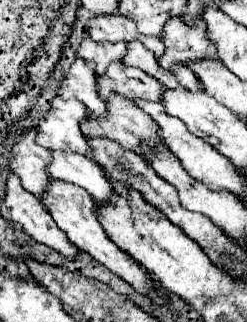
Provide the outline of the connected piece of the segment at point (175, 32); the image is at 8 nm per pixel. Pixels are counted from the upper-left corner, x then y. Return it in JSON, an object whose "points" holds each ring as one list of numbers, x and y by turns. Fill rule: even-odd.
{"points":[[171,17,163,25,161,41,165,45,165,55,159,57,159,65,163,69,171,69,175,63,197,61,197,59,217,59,215,45,211,45,205,37,205,25,203,19,195,19,195,23,189,27,179,17]]}

